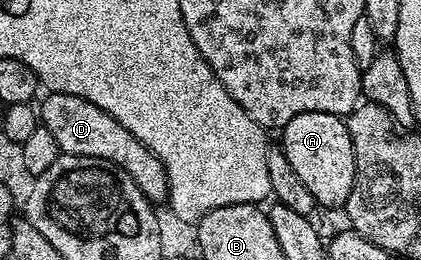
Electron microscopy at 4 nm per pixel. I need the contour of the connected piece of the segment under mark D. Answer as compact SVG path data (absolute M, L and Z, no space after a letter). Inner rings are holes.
M55 91L47 96L40 106L40 123L48 129L48 133L52 133L52 137L56 137L56 145L61 154L100 157L120 165L120 169L127 171L140 185L144 197L148 197L155 205L161 204L161 199L163 202L169 196L168 173L160 157L136 141L136 137L128 133L128 129L124 129L116 117L104 113L104 109L92 105L92 101L84 97L72 97L72 93Z

